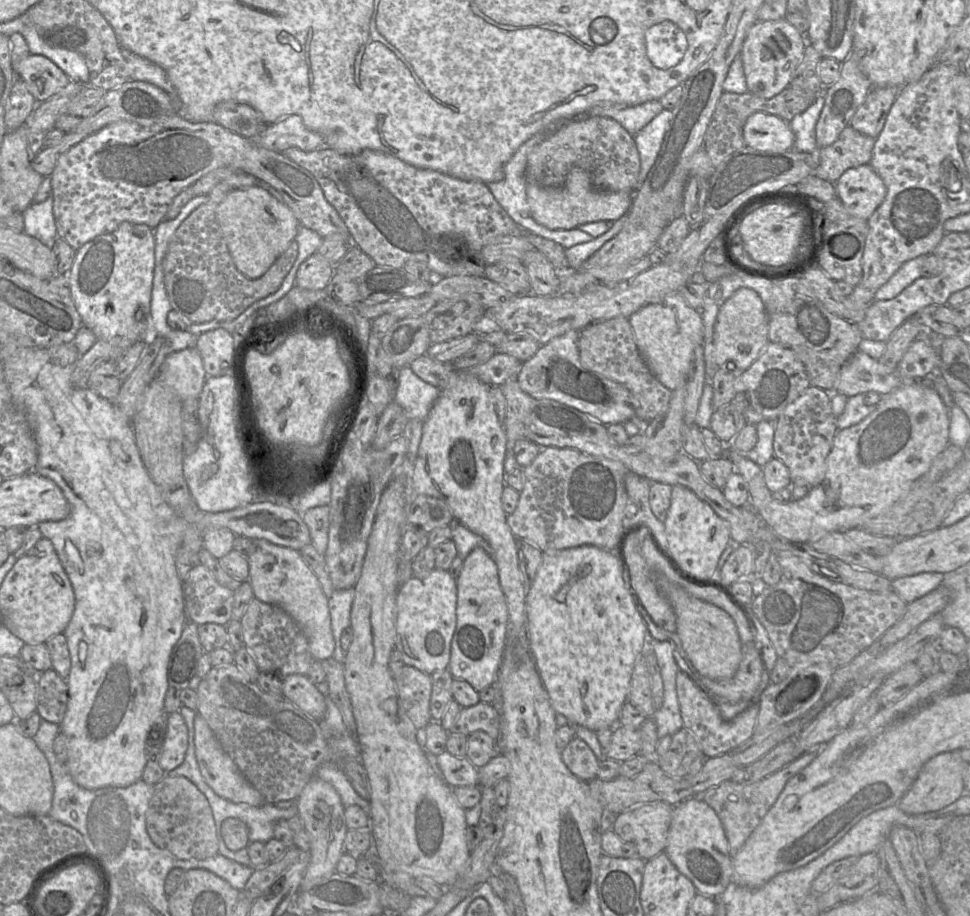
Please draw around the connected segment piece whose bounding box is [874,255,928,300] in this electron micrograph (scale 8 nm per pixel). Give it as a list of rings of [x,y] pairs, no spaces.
[[[920,255],[903,263],[901,267],[875,293],[874,300],[895,298],[907,286],[921,277],[921,268],[928,255]]]

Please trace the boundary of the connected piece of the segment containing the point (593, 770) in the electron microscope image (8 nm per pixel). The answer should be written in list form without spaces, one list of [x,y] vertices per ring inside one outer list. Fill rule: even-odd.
[[[575,736],[561,751],[561,755],[567,768],[580,780],[589,782],[597,778],[600,760],[579,737]]]

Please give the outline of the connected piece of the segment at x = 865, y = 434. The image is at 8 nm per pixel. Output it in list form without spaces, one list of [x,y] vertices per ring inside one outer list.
[[[905,381],[882,396],[876,410],[861,422],[837,430],[826,459],[823,481],[810,488],[800,500],[787,503],[779,503],[773,498],[765,483],[761,466],[731,447],[728,447],[726,454],[735,471],[748,484],[749,502],[746,506],[752,508],[780,537],[794,543],[812,543],[830,532],[862,528],[866,521],[887,511],[905,496],[914,482],[929,470],[934,459],[950,444],[949,427],[949,410],[935,388],[926,381]]]

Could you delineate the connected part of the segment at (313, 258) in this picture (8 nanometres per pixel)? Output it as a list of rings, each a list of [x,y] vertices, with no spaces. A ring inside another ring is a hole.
[[[315,252],[299,266],[295,284],[309,290],[324,289],[334,275],[334,268],[335,265]]]

